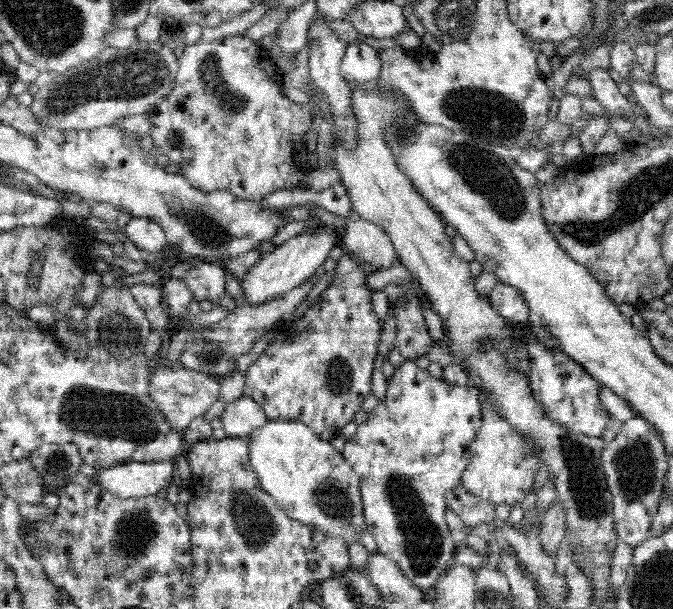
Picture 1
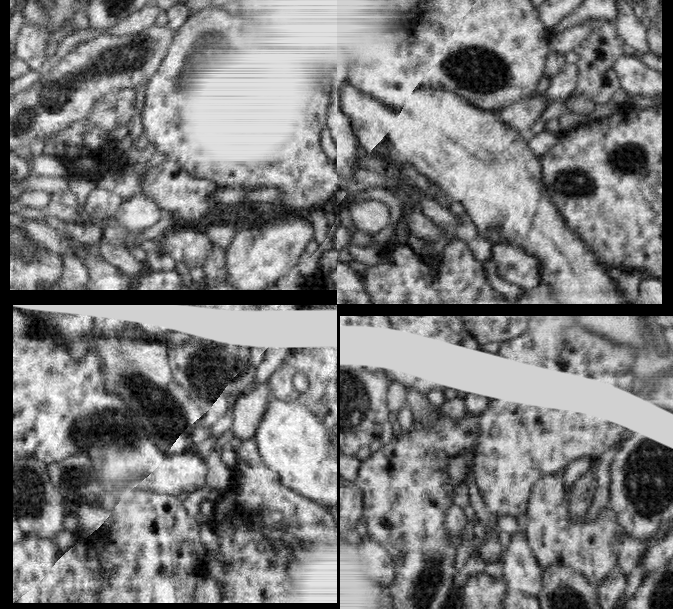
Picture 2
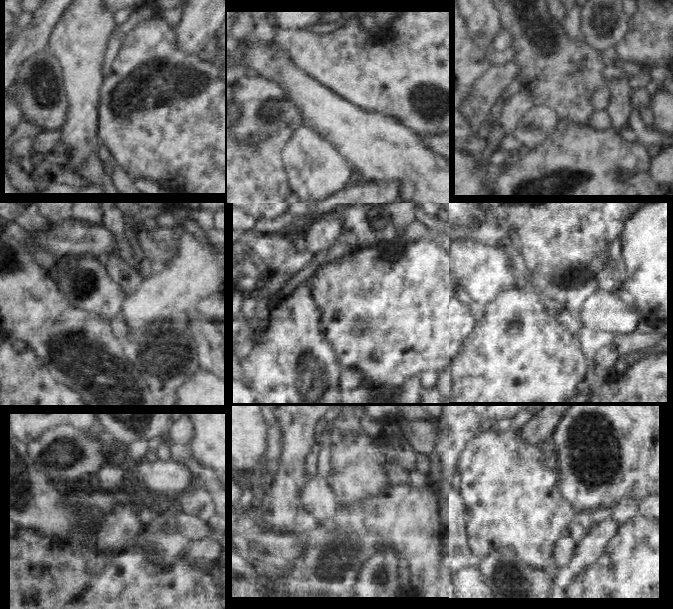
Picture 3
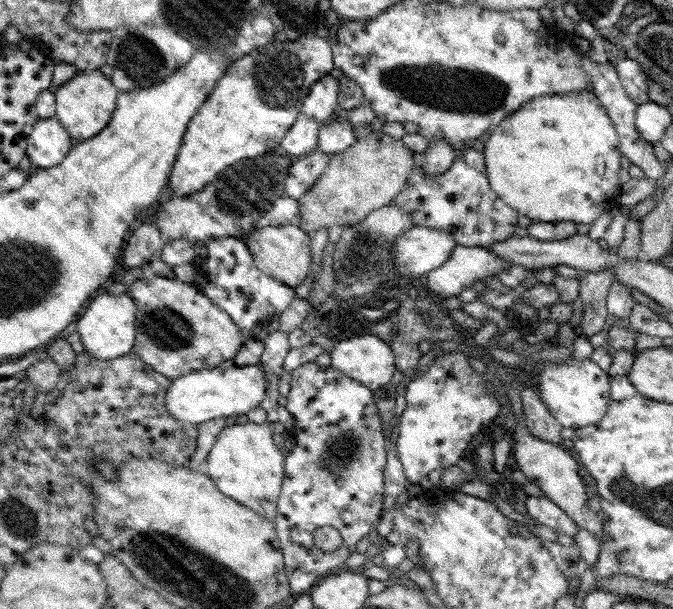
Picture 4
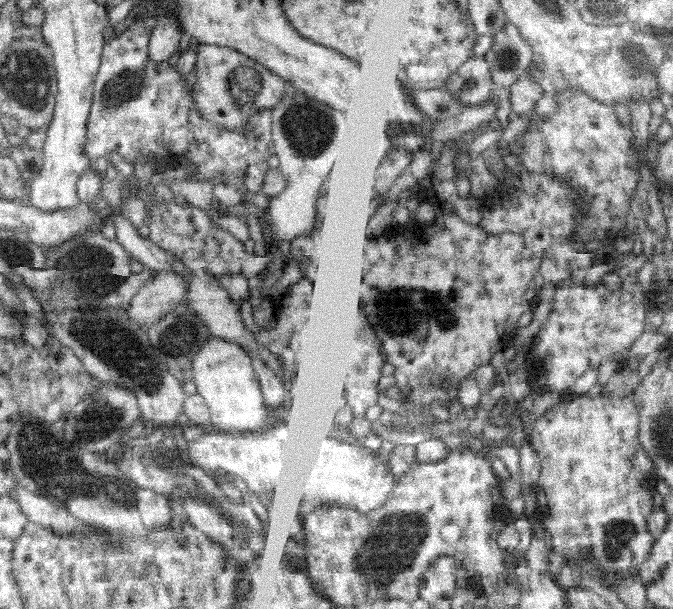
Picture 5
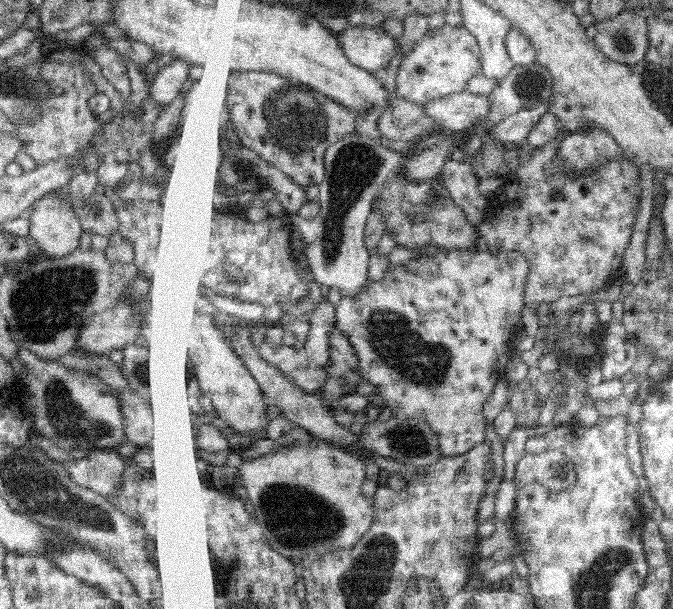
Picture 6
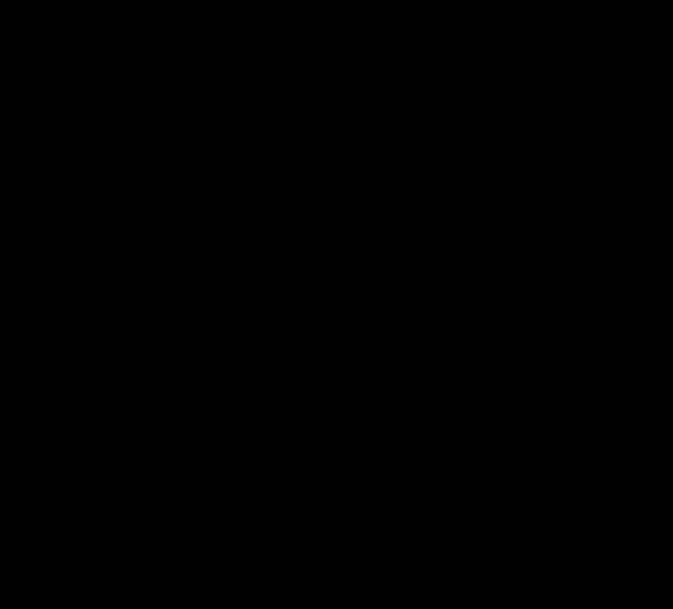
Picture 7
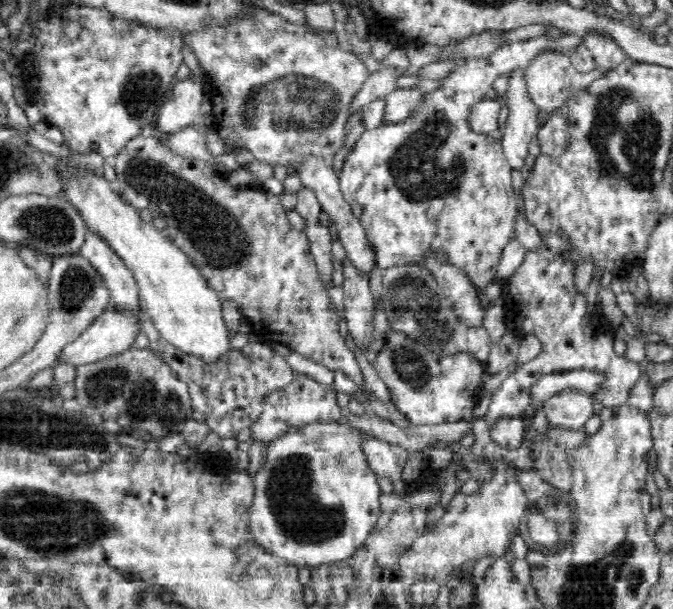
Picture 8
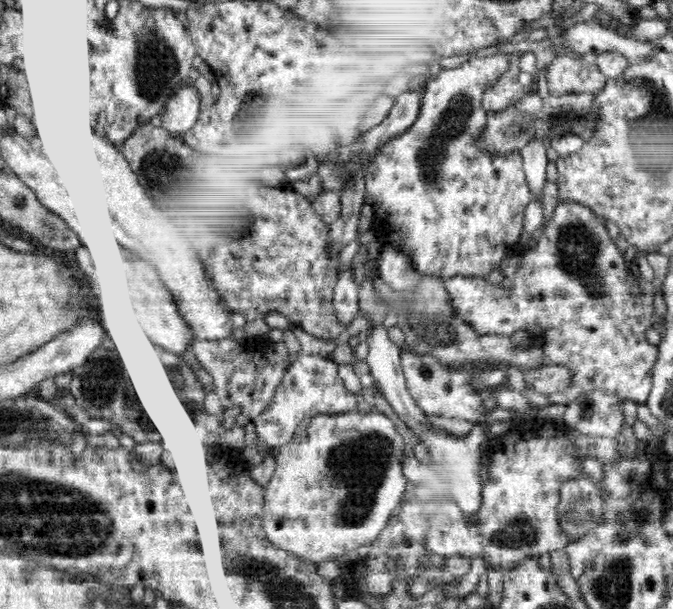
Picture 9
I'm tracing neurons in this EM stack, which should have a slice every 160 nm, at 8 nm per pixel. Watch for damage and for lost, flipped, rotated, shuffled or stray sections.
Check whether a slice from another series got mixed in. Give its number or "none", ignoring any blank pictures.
4

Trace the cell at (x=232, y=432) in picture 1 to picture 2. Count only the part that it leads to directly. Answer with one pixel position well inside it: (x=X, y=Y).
(x=249, y=409)

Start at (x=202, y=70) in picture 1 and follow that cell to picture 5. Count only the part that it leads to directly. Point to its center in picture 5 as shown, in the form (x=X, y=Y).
(x=139, y=109)

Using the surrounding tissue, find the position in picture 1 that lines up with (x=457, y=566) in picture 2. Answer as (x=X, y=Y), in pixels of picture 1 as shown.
(x=447, y=554)

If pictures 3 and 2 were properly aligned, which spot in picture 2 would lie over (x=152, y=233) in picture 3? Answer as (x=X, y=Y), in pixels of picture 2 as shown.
(x=198, y=218)

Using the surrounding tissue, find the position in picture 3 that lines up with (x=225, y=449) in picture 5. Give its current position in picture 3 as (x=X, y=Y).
(x=203, y=474)

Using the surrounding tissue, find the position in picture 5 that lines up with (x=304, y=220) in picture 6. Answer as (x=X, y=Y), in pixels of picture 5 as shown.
(x=258, y=188)

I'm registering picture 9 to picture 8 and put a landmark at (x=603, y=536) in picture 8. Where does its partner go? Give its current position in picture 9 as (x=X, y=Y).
(x=628, y=529)

